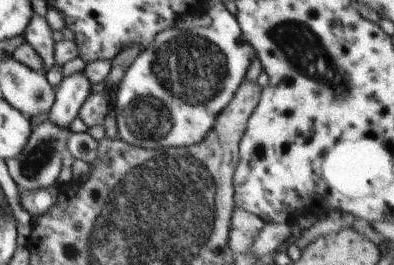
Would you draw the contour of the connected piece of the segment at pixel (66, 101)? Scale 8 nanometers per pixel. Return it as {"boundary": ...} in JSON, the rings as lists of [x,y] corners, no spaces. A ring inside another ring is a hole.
{"boundary":[[[84,72],[64,77],[55,90],[55,101],[49,114],[49,121],[57,127],[68,129],[72,121],[79,116],[80,107],[90,94],[91,83]]]}

